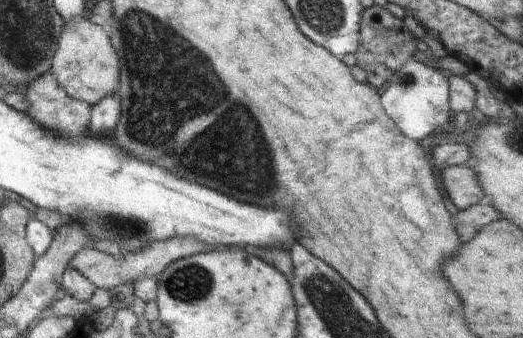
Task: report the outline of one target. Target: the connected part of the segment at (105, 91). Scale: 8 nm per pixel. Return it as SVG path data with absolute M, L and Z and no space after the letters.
M87 16L65 24L57 47L55 57L51 59L50 69L57 83L67 91L67 95L93 107L101 99L113 97L113 93L119 92L117 83L120 73L117 55L111 47L107 33L99 25L87 21Z

